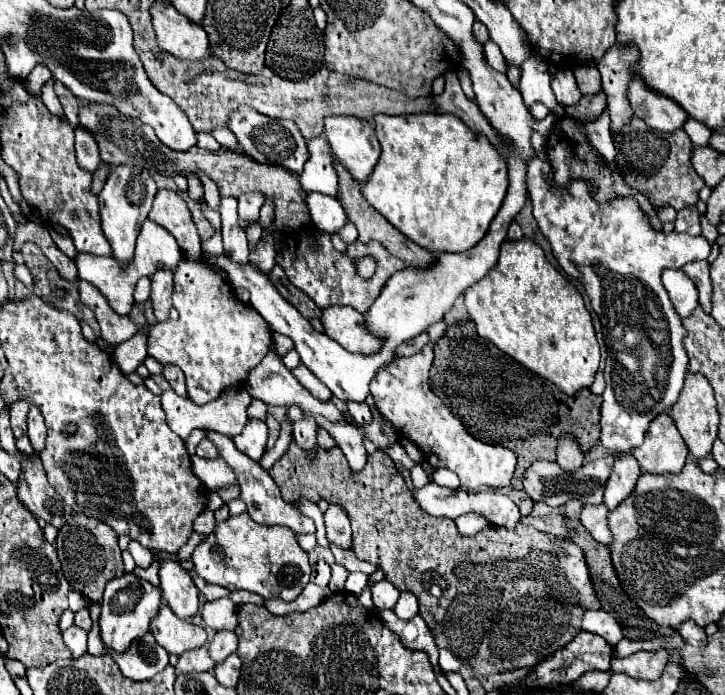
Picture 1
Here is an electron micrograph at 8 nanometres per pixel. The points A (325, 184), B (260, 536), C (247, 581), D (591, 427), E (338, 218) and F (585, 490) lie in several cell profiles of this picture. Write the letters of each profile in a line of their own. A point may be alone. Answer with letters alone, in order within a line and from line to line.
A
B C
D
E
F

